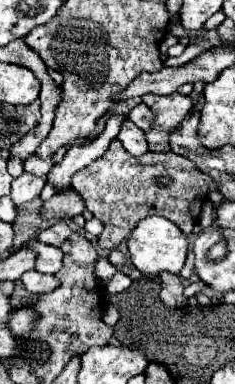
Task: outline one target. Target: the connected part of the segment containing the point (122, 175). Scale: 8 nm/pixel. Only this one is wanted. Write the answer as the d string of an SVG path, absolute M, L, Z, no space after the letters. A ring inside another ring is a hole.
M114 140L102 158L94 160L74 174L72 188L82 196L86 208L104 224L104 230L98 236L98 246L112 250L130 236L130 232L142 218L154 214L168 218L184 234L190 234L208 196L208 190L218 188L218 184L184 156L178 156L174 152L146 152L144 156L134 158L122 148L118 140ZM162 174L172 176L172 184L168 188L154 184L154 176Z

